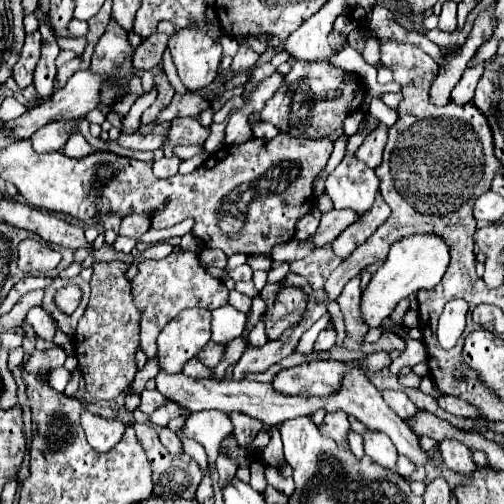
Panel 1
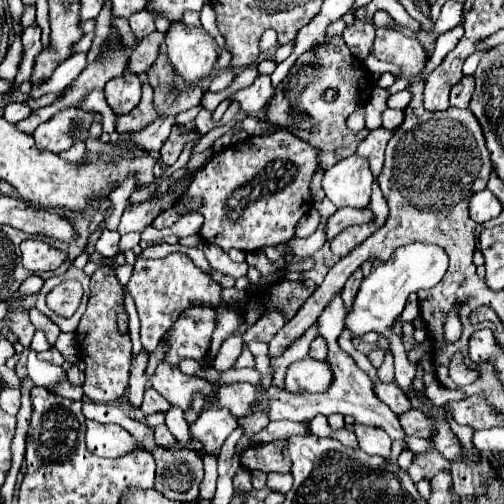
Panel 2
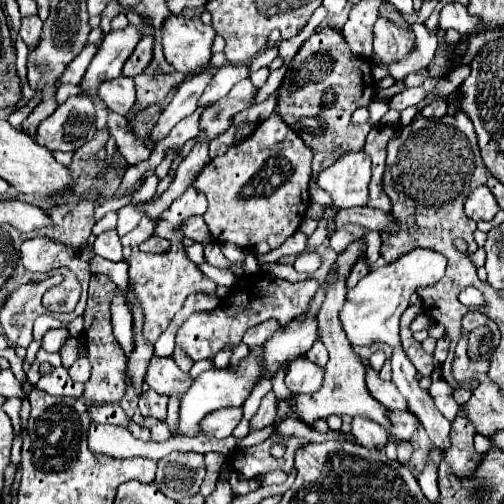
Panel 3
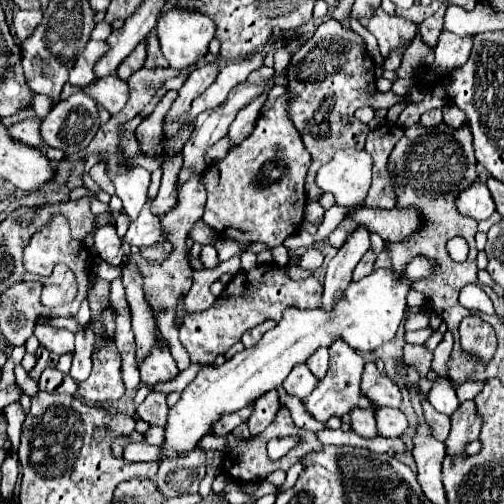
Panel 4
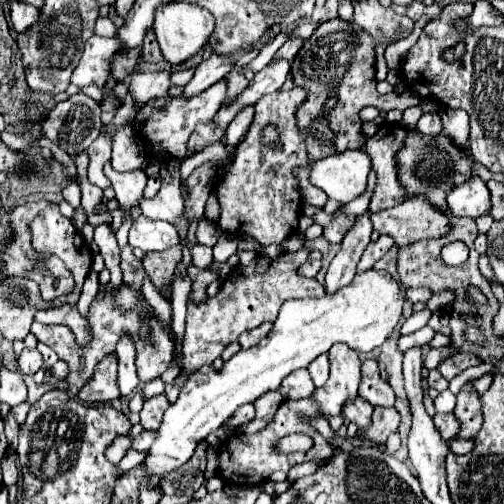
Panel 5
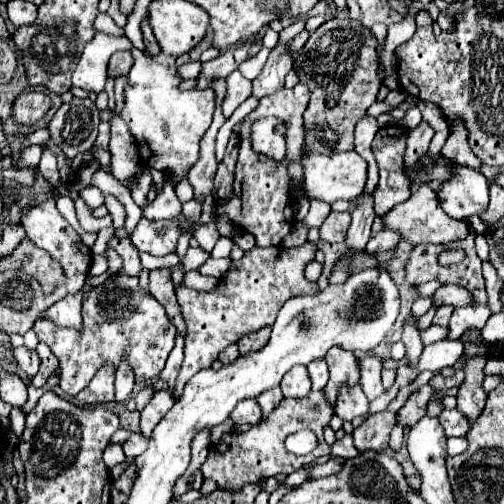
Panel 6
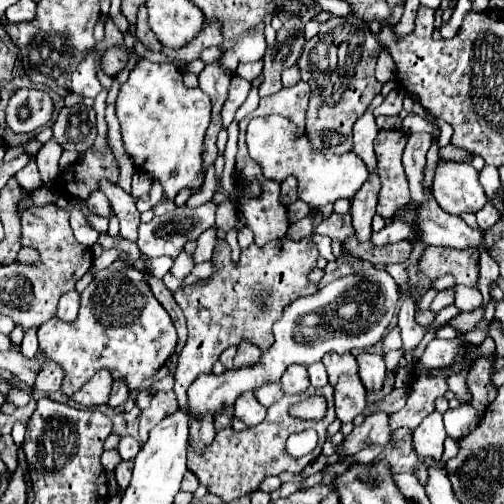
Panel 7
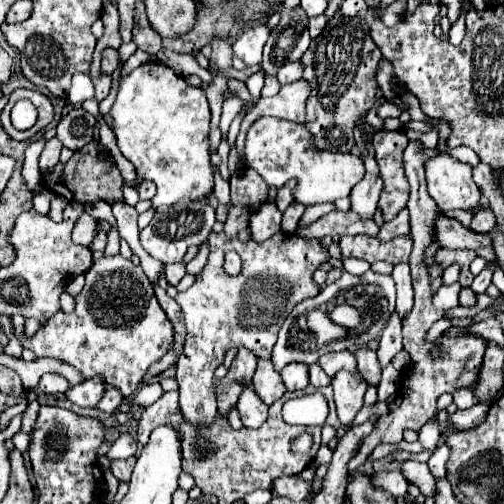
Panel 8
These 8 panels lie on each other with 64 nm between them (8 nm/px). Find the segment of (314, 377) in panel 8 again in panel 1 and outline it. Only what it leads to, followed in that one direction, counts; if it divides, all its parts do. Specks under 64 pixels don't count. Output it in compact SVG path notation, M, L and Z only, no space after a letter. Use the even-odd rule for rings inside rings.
M330 328L330 330L322 330L320 332L320 336L316 338L316 342L314 342L314 352L328 352L332 346L334 346L334 342L336 342L336 330L334 328Z

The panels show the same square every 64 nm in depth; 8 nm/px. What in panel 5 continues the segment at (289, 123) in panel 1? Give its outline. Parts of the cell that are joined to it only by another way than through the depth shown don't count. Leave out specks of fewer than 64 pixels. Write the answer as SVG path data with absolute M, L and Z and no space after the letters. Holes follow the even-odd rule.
M332 18L322 22L314 34L304 42L302 50L292 60L290 74L294 76L294 84L302 86L308 92L308 100L298 108L298 128L306 138L306 148L310 162L318 158L326 158L332 152L342 150L358 150L362 144L362 120L360 110L366 106L376 106L380 110L406 110L410 106L418 106L422 102L414 92L404 92L402 96L386 94L380 96L376 90L374 78L374 48L376 42L368 32L356 28L356 24L346 22L342 18Z

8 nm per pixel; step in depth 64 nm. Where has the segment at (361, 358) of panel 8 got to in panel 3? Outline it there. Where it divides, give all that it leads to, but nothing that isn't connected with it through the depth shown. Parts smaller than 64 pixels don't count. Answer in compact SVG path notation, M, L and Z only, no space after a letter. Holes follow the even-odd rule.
M372 366L366 368L366 384L368 384L368 392L372 392L372 396L380 400L380 404L384 404L386 408L406 410L408 404L404 404L404 396L400 396L398 388L392 382L380 380L378 372Z

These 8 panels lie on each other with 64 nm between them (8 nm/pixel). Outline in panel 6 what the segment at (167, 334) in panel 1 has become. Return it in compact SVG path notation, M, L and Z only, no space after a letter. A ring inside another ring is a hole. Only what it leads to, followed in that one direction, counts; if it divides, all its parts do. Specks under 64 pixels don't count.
M310 240L296 248L254 246L252 250L244 252L242 260L230 262L230 268L224 272L224 276L220 278L214 290L200 292L200 290L192 290L186 286L176 290L178 304L188 324L186 344L184 344L184 362L174 384L176 398L184 390L184 384L198 370L210 368L212 362L218 358L218 354L226 346L238 342L242 336L252 334L264 326L272 326L278 314L276 306L282 308L282 304L294 296L318 292L318 286L304 278L304 268L308 262L314 260L314 254L316 254L316 244Z

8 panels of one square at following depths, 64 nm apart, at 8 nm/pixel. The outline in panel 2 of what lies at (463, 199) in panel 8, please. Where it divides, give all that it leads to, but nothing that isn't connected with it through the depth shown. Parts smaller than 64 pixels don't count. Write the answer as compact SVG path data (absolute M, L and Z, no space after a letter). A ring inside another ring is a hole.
M486 188L472 196L472 200L468 204L468 212L474 222L482 224L486 220L496 218L502 212L502 206L500 206L500 200L496 200L496 196L492 196L492 192L488 192L488 188Z

